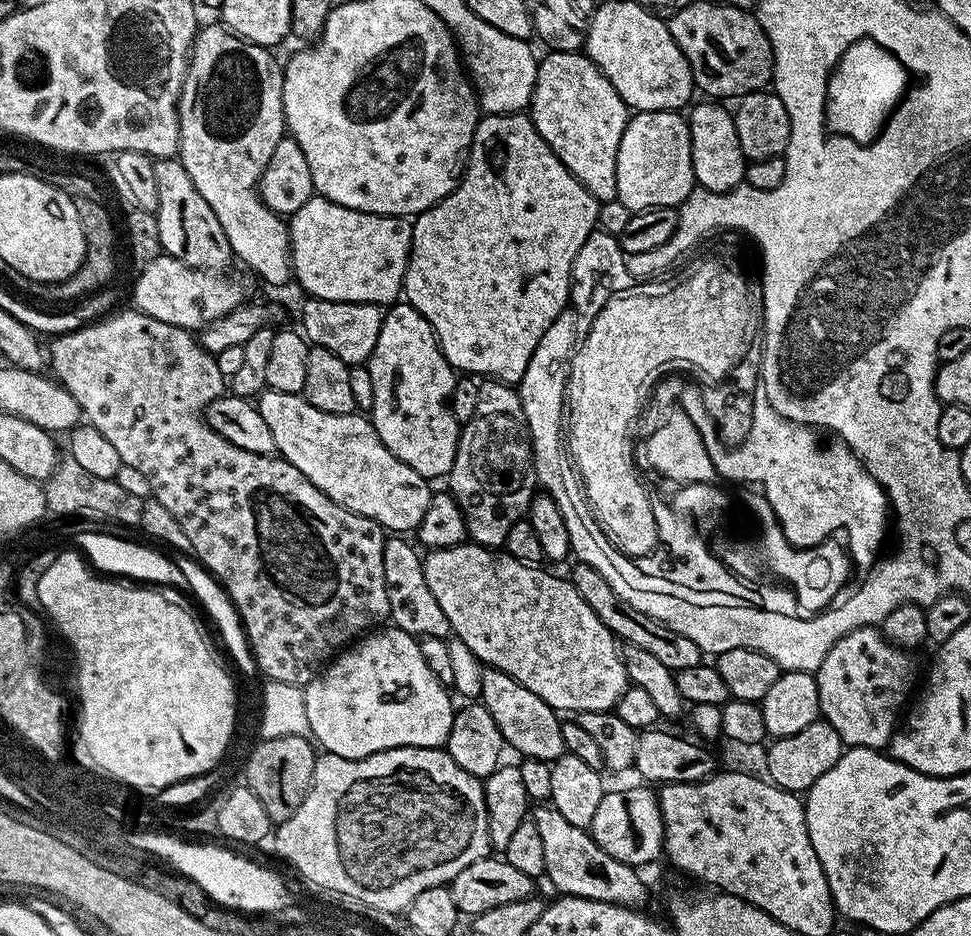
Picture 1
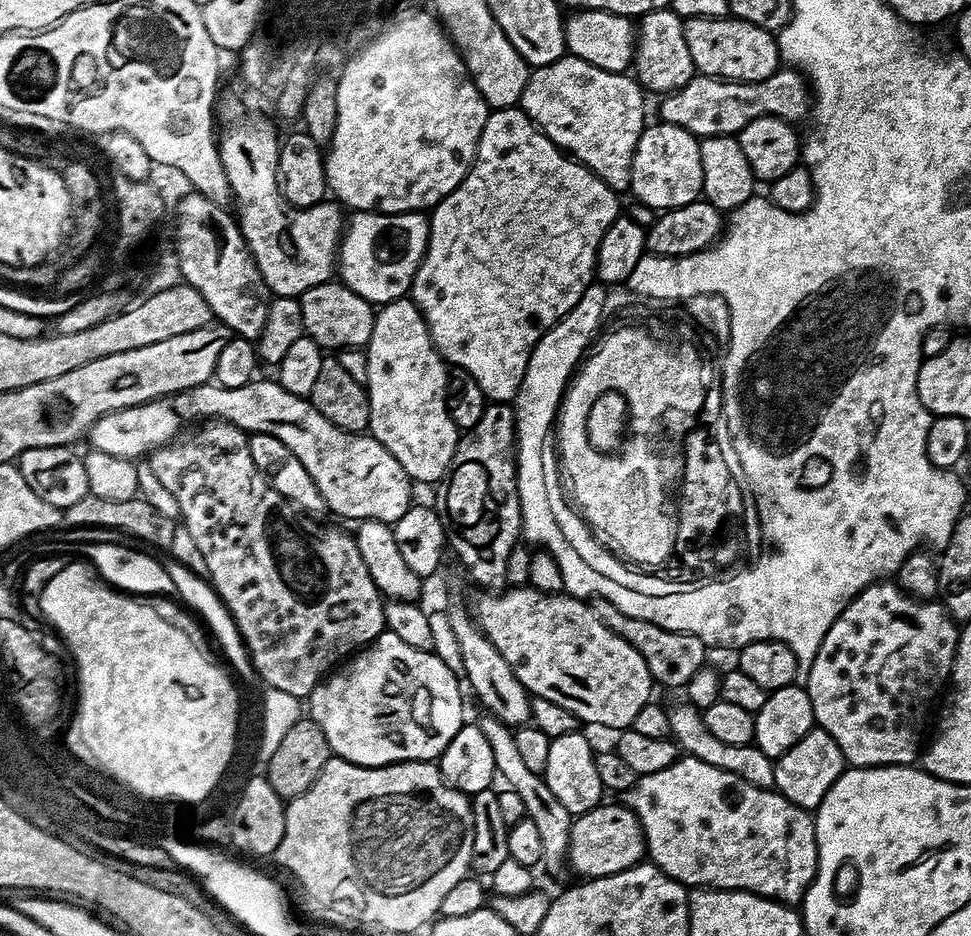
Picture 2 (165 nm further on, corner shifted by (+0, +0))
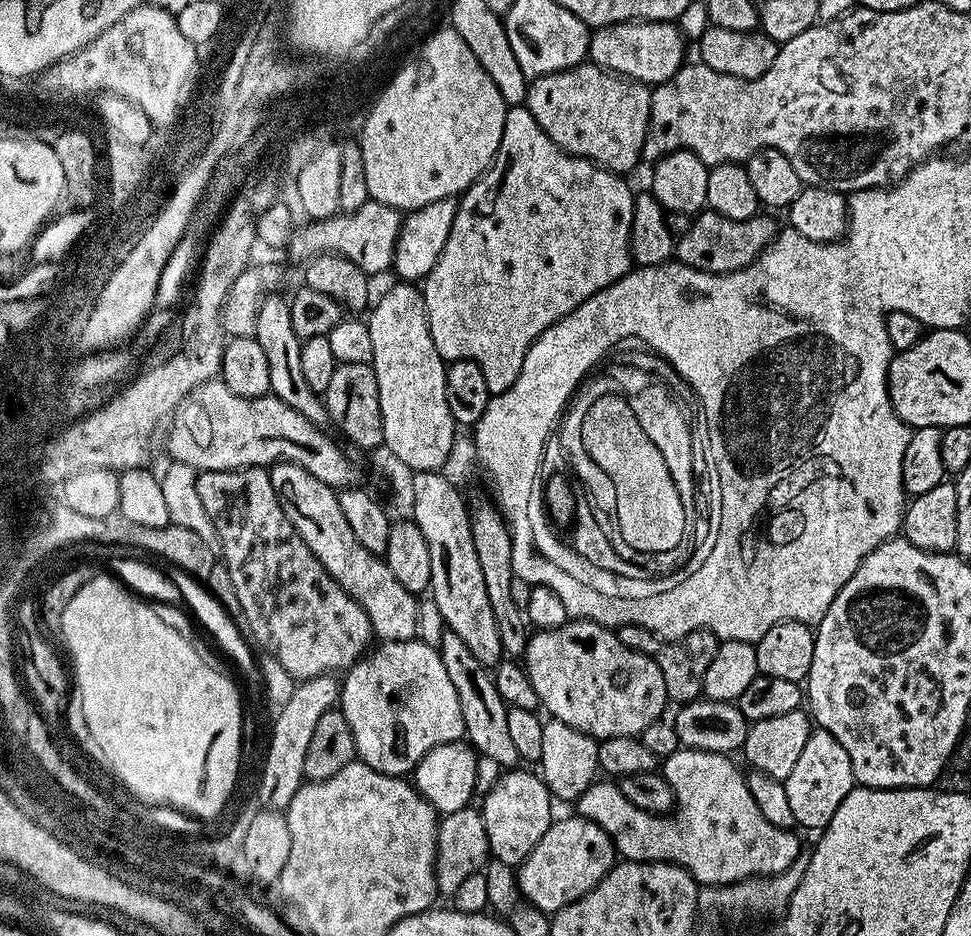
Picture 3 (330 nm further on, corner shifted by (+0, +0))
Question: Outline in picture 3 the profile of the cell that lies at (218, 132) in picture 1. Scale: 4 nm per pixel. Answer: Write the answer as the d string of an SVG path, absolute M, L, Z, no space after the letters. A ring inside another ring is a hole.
M370 198L362 206L362 210L354 210L351 214L337 214L297 227L286 252L299 262L307 262L314 256L321 256L323 252L337 252L340 256L350 258L350 262L354 262L354 266L361 268L370 278L376 278L379 272L392 268L401 223L402 216L397 209Z

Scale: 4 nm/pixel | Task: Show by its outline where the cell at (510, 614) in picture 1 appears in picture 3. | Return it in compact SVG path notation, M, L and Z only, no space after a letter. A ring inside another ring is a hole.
M572 618L557 628L533 631L524 648L522 667L530 678L530 686L538 690L543 711L548 711L549 717L574 726L597 741L615 736L639 737L650 722L665 715L664 707L670 704L666 682L662 682L662 670L658 670L656 663L622 643L613 629L592 620Z

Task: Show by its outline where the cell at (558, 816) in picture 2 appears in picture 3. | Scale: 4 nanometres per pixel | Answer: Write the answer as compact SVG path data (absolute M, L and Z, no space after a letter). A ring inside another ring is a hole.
M445 630L438 651L442 658L442 666L446 666L446 675L450 677L450 683L454 685L454 690L458 690L458 706L462 706L462 722L467 743L483 759L485 756L486 759L501 764L501 769L515 769L521 763L521 758L506 727L509 707L502 702L494 686L492 672L482 662L478 662L474 654L470 654L466 642L462 642L462 638L458 638L458 634L453 632Z

